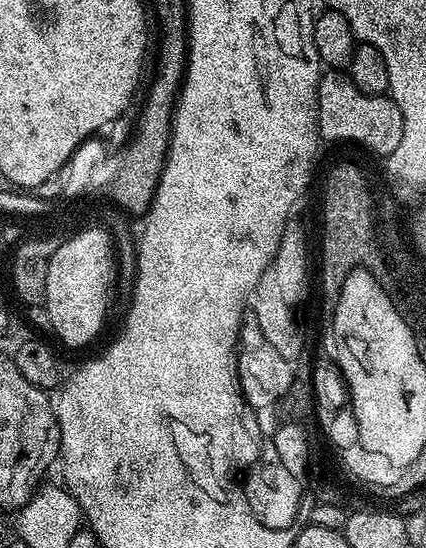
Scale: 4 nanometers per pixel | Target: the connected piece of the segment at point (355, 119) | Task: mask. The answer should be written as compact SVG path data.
M324 72L319 79L319 131L328 137L358 138L375 149L389 150L399 140L400 132L399 113L393 108L394 103L387 95L363 93L342 72Z

